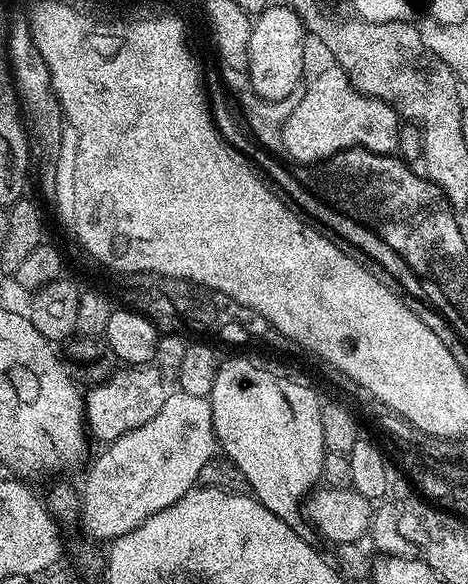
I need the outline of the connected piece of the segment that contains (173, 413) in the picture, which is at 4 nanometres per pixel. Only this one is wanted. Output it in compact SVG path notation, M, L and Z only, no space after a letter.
M180 391L170 392L165 398L163 407L159 407L155 419L147 419L143 427L135 427L135 431L127 431L119 439L108 442L105 449L93 461L89 474L85 477L85 486L80 486L81 501L80 528L90 533L97 543L112 543L117 537L135 531L151 515L171 507L190 489L198 484L197 476L203 471L203 463L207 463L218 452L217 436L213 430L213 416L208 397L187 395Z

